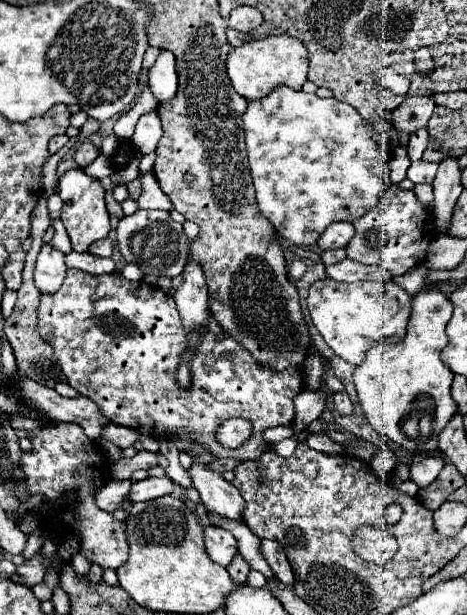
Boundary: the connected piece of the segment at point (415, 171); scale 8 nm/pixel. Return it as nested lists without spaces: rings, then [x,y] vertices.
[[[417,160],[417,162],[411,162],[409,170],[407,170],[407,178],[415,184],[431,184],[433,178],[437,174],[437,164],[431,164],[431,162],[423,162],[423,160]]]

